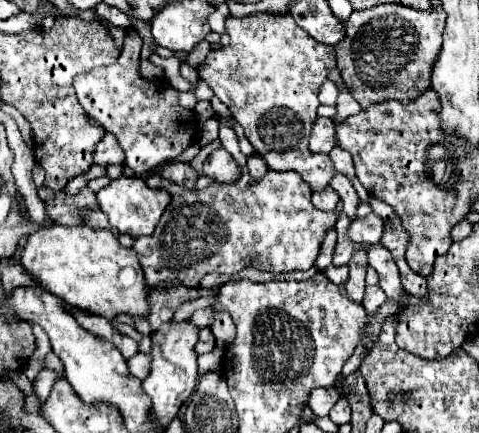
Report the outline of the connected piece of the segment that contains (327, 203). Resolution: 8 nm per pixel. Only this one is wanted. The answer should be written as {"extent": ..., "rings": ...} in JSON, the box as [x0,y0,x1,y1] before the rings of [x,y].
{"extent":[313,187,339,211],"rings":[[[327,187],[325,191],[313,193],[313,205],[321,211],[335,211],[339,205],[339,197],[337,197],[337,193],[333,193],[331,187]]]}

